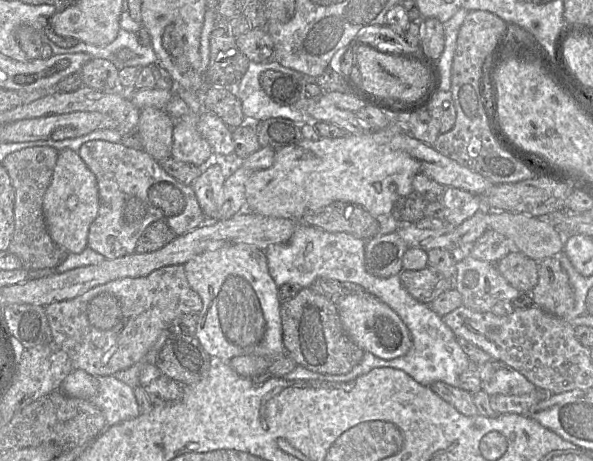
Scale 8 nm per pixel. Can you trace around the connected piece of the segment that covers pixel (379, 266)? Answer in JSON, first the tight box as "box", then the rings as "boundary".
{"box":[365,232,408,278],"boundary":[[[397,232],[378,234],[365,243],[365,268],[379,278],[400,275],[403,271],[403,256],[408,250],[405,241]]]}

